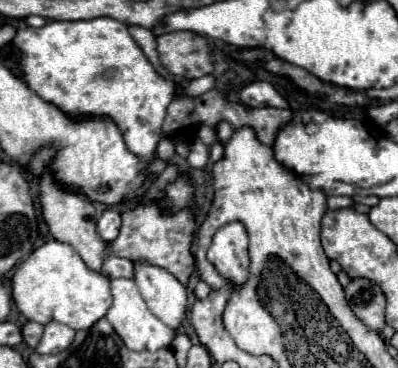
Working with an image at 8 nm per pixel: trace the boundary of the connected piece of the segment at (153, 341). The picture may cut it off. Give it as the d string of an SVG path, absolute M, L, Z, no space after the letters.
M127 278L111 280L111 294L113 294L113 306L107 312L107 320L111 322L111 326L121 336L121 340L125 342L125 346L129 350L155 352L161 348L171 348L171 344L175 340L175 330L171 330L167 324L163 324L157 316L153 316L149 312L147 304L133 280L127 280Z

